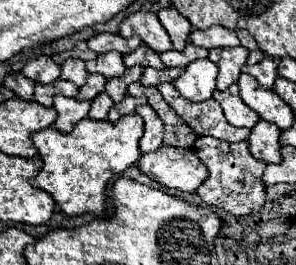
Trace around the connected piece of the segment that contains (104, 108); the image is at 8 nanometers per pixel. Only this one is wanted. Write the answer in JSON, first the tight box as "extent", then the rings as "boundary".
{"extent":[88,92,112,120],"boundary":[[[102,92],[102,94],[98,94],[94,100],[92,100],[92,108],[90,108],[90,112],[88,112],[88,116],[92,118],[92,120],[104,120],[106,116],[108,116],[108,110],[112,108],[112,100],[110,100],[110,96],[106,94],[106,92]]]}

